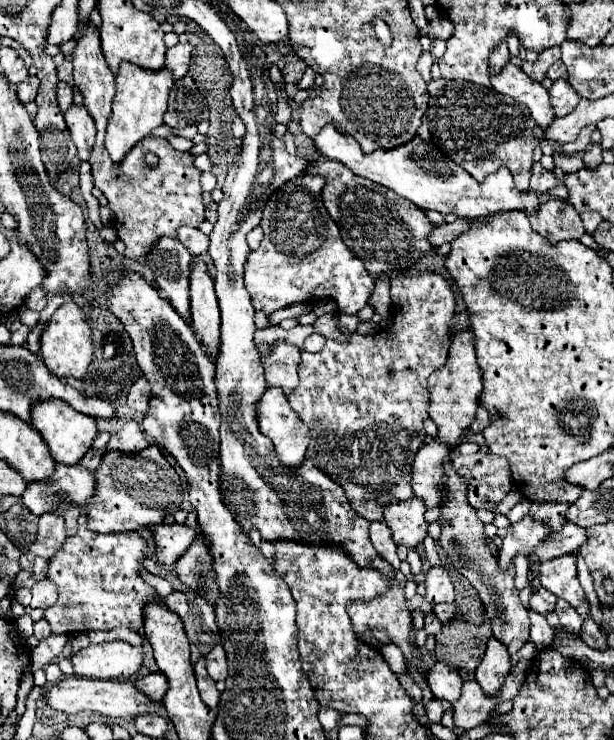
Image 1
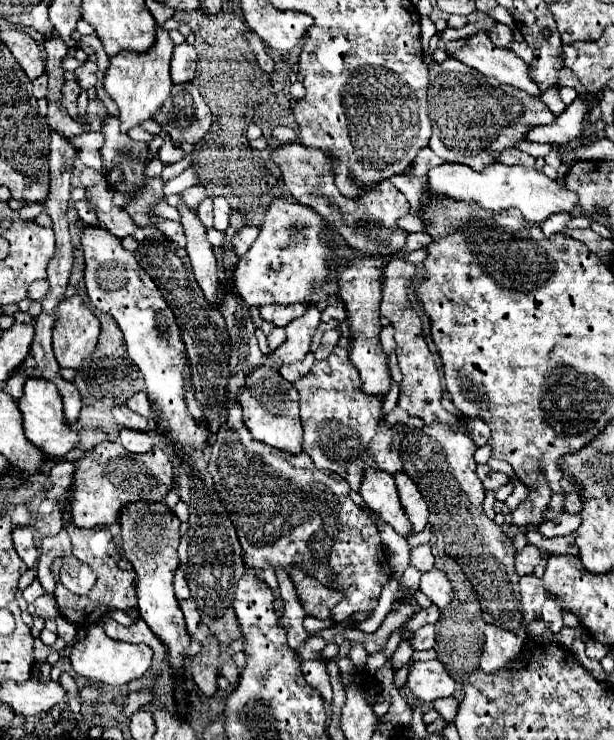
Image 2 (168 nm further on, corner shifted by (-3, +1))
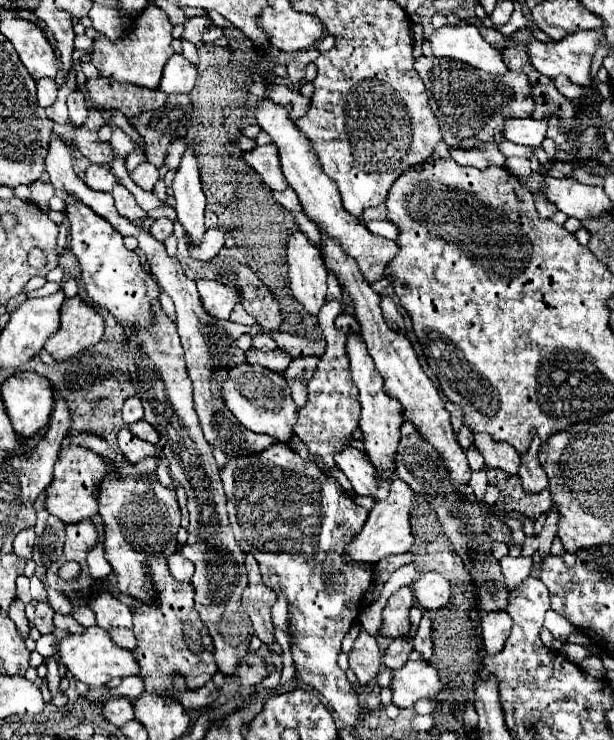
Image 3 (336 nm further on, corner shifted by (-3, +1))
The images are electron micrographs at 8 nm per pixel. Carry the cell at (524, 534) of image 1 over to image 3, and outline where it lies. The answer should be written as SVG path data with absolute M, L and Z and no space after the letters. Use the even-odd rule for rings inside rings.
M533 434L533 442L529 446L529 452L525 456L521 456L519 476L523 482L523 490L529 494L537 494L549 486L549 478L537 460L539 446L541 446L541 442L537 440L537 434Z

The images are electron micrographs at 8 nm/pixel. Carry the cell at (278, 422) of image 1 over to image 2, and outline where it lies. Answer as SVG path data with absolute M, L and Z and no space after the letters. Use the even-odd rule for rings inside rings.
M259 366L253 368L243 386L235 394L235 402L243 408L243 422L249 432L253 432L253 438L259 442L265 442L277 450L285 450L291 454L301 452L301 420L299 420L299 396L291 382L287 382L277 368Z

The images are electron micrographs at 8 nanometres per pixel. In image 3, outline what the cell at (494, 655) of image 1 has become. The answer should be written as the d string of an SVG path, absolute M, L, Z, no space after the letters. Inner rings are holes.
M481 612L481 636L487 654L497 654L503 650L505 640L511 634L511 618L507 612Z

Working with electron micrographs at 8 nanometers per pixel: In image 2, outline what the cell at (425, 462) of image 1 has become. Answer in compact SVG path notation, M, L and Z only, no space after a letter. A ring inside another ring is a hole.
M405 472L395 474L395 486L397 486L397 494L401 498L405 516L409 518L409 522L413 526L411 534L419 534L427 526L427 518L429 518L427 502L421 498L417 486L413 486L413 480Z

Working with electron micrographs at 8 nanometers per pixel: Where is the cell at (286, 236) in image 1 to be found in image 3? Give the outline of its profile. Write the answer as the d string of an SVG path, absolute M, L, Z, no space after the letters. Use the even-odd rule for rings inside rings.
M197 280L197 290L205 310L221 320L229 320L233 306L241 302L241 298L237 298L237 290L229 290L229 286L221 286L221 282Z

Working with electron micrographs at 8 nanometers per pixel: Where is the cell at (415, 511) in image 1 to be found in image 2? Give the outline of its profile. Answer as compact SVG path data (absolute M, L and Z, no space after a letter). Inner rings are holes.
M365 468L363 480L359 486L359 494L363 496L365 504L377 512L387 524L391 524L401 536L407 536L411 526L401 510L401 502L397 498L397 488L393 476L385 470Z

